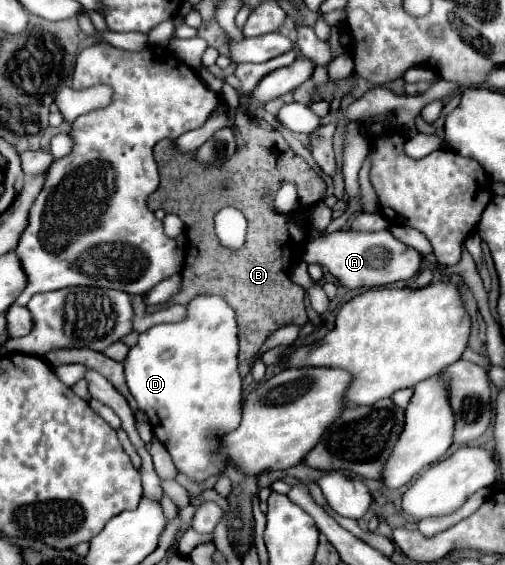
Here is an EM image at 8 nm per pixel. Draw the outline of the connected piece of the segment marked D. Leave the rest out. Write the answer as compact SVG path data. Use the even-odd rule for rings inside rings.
M196 296L186 306L186 318L172 324L156 324L140 334L136 346L124 360L126 382L138 408L150 418L156 438L168 448L176 468L196 482L202 482L224 470L224 458L216 456L218 434L234 430L240 424L242 378L238 374L238 326L236 312L222 296Z

